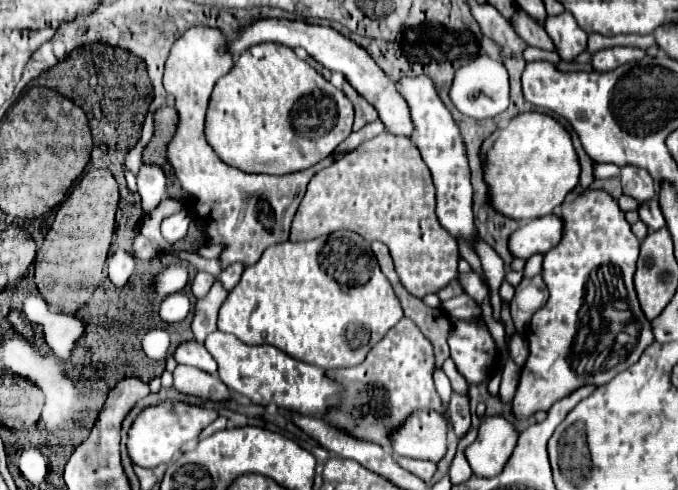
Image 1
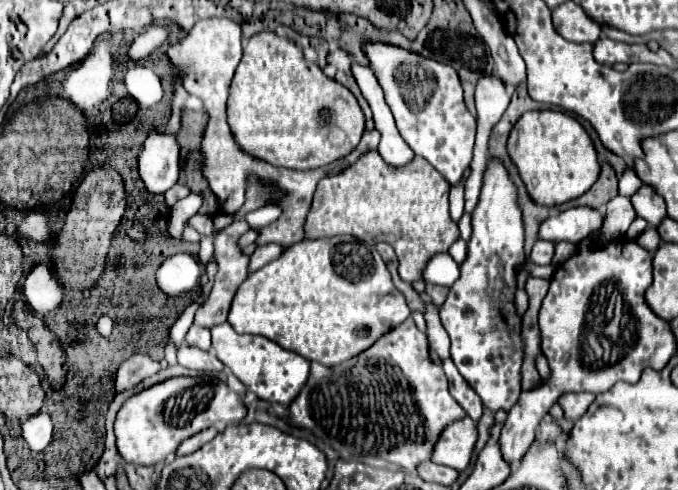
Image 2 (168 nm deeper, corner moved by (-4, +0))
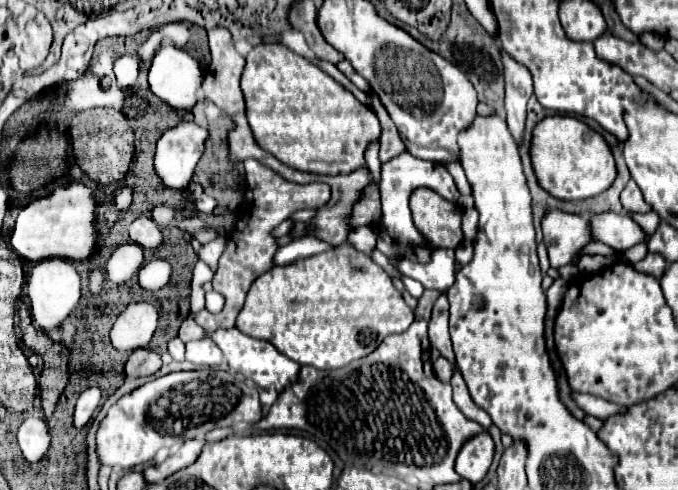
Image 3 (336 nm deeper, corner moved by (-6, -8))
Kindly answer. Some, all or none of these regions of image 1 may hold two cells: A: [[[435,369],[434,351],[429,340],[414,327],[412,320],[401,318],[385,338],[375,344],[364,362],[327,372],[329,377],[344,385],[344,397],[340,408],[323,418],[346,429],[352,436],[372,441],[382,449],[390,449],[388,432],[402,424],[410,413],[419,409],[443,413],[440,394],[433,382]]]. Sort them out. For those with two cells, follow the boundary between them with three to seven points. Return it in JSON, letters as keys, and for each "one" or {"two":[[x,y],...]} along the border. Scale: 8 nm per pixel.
{"A":"one"}

